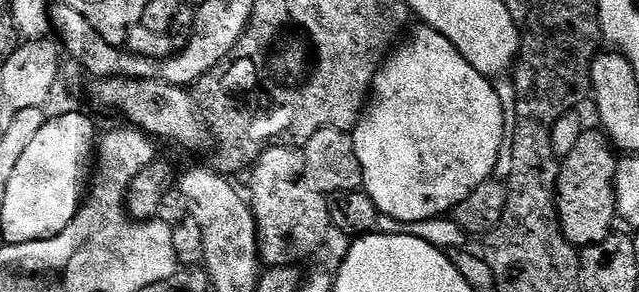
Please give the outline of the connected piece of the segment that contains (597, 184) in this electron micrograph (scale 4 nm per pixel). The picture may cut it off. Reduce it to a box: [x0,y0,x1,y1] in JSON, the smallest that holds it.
[555,131,617,247]

